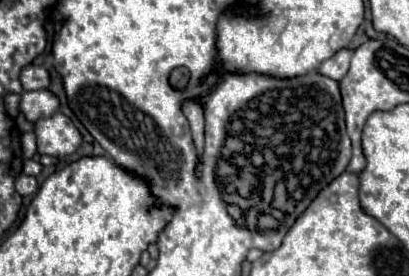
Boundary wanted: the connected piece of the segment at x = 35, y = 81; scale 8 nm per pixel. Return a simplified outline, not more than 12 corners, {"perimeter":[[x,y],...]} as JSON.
{"perimeter":[[30,65],[20,75],[24,91],[46,89],[50,73]]}

